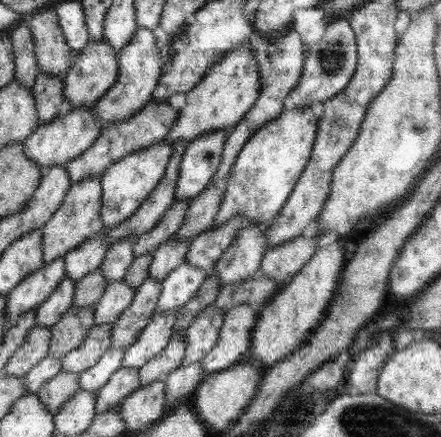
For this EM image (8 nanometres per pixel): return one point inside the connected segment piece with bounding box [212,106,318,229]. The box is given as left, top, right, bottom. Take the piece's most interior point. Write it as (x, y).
(272, 160)

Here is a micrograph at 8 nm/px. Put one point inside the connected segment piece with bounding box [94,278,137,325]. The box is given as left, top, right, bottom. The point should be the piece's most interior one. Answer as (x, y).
(118, 295)

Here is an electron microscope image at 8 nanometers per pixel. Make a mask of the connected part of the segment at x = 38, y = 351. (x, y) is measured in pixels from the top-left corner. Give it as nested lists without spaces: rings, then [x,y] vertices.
[[[34,325],[20,348],[14,351],[1,374],[24,376],[44,359],[50,351],[50,336],[52,336],[50,328],[50,325]]]

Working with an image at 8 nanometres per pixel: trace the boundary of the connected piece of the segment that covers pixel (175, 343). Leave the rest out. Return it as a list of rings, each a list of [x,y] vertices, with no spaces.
[[[186,332],[173,333],[168,346],[139,368],[140,386],[149,385],[152,381],[167,376],[181,366],[183,358],[186,356],[186,346],[188,346]]]

